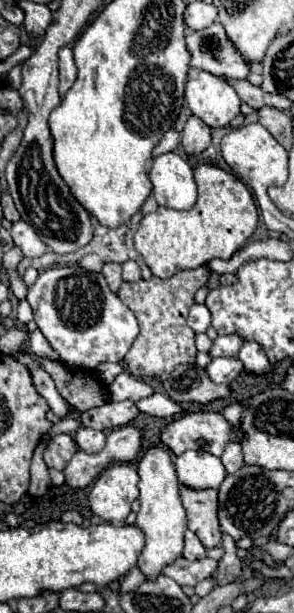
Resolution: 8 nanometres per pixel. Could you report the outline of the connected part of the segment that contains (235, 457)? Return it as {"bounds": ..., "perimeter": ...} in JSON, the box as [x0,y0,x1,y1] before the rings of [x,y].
{"bounds":[220,440,244,474],"perimeter":[[[236,440],[228,442],[228,446],[224,448],[224,454],[220,458],[222,458],[222,464],[226,466],[228,474],[232,474],[232,472],[236,472],[238,468],[244,466],[244,462],[242,462],[242,448],[240,448],[240,444]]]}

